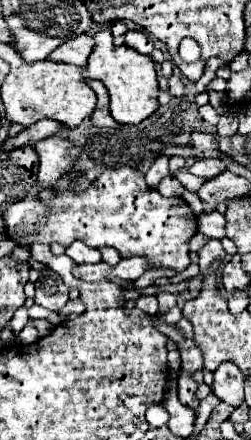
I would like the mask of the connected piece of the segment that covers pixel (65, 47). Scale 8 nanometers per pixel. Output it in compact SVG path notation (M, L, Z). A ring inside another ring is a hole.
M83 34L77 38L67 40L65 44L61 44L49 58L53 62L65 62L65 64L75 64L75 66L87 66L87 58L91 54L91 48L95 46L93 38Z

